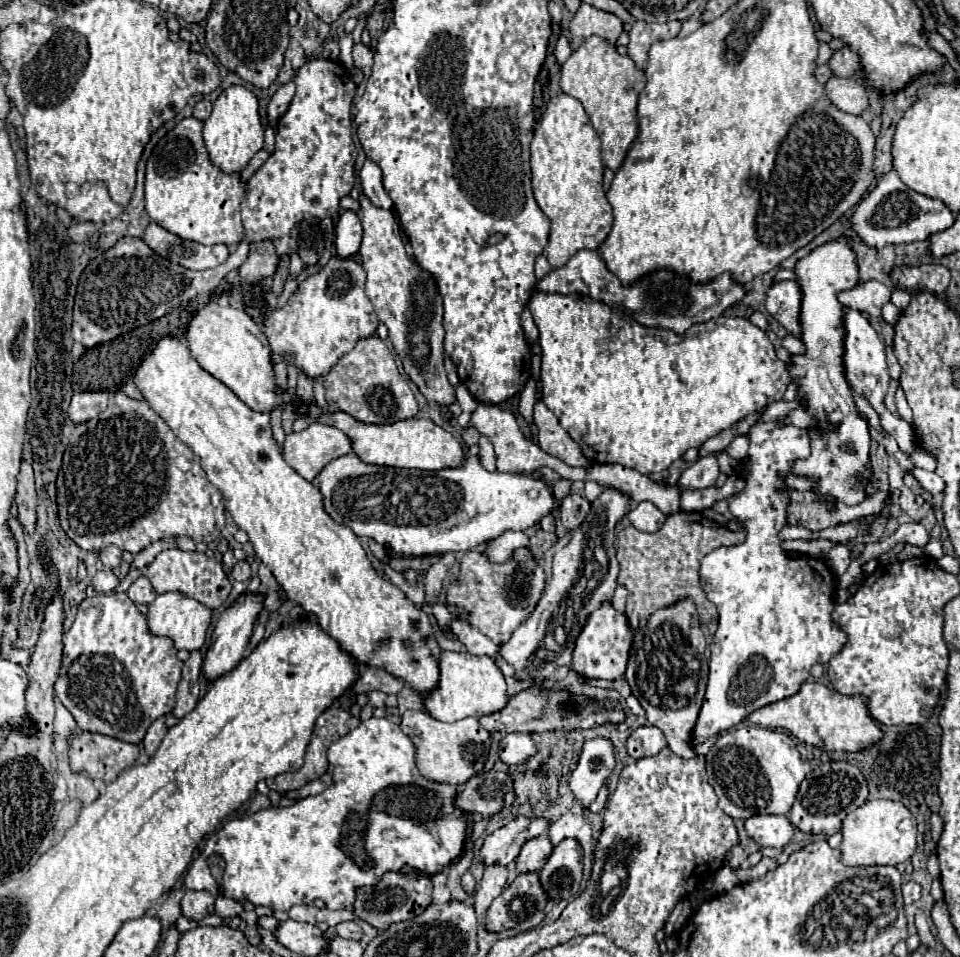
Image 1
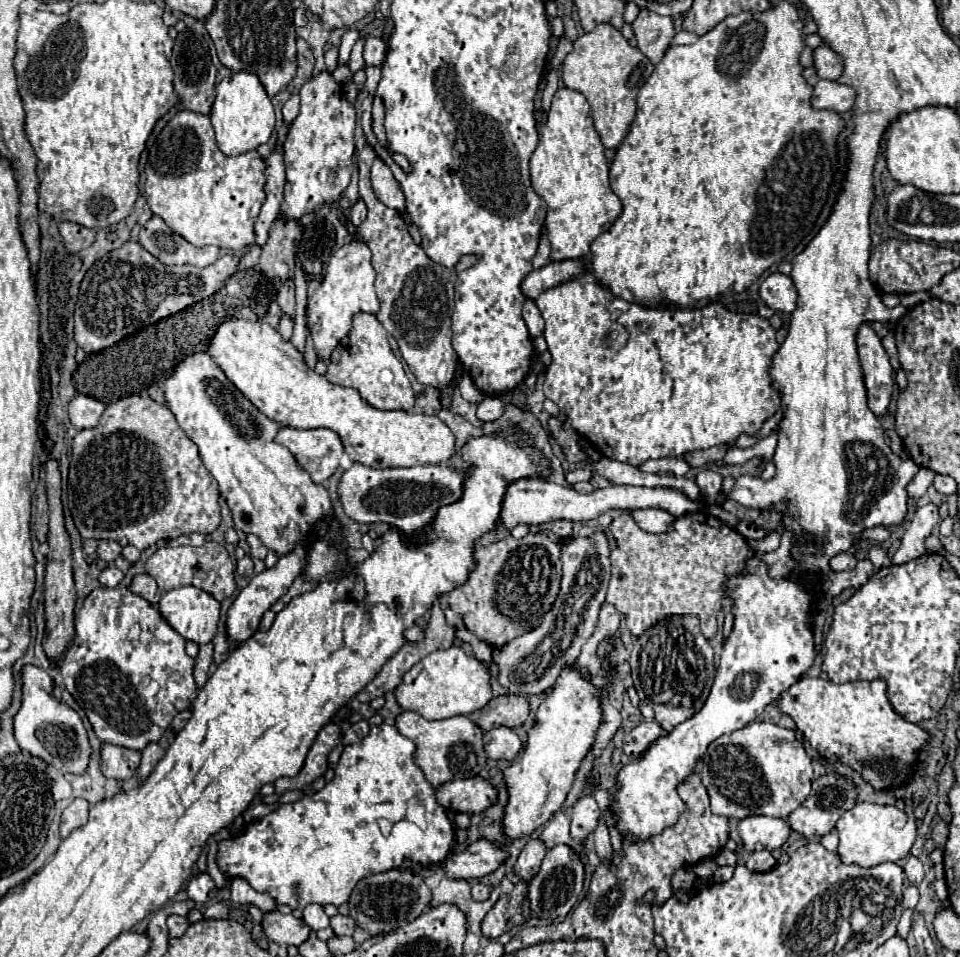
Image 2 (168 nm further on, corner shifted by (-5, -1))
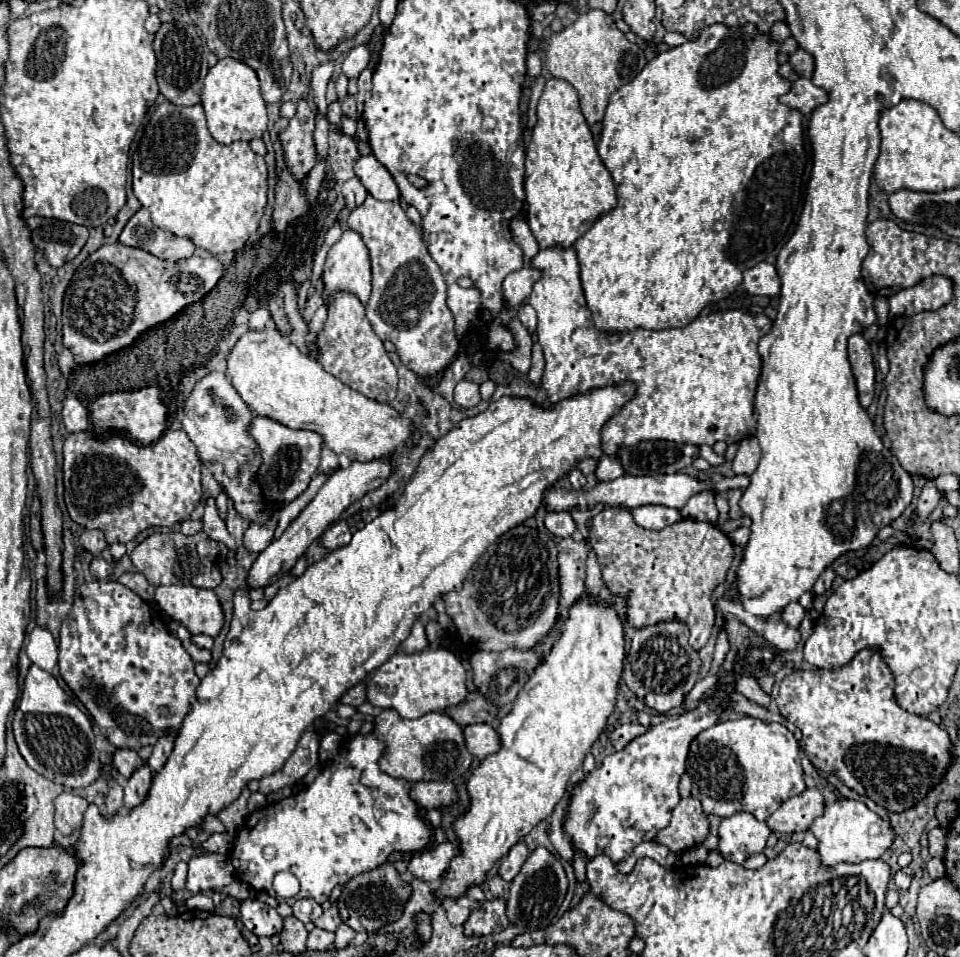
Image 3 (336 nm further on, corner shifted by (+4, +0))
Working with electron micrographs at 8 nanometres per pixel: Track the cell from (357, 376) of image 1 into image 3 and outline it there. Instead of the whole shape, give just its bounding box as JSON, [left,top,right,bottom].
[318,294,398,402]

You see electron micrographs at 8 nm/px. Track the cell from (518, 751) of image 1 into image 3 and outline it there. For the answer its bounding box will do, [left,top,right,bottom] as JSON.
[464,724,500,760]

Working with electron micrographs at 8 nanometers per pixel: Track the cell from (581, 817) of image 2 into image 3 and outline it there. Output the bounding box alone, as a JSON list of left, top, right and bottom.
[572,850,586,880]

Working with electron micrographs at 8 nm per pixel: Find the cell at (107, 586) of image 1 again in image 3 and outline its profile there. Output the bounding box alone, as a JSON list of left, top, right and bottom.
[90,558,112,580]

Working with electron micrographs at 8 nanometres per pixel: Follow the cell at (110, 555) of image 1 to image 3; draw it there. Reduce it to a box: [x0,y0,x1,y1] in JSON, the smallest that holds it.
[80,530,108,556]

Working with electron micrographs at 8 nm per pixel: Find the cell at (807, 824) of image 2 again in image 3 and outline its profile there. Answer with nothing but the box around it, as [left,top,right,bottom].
[768,788,824,834]

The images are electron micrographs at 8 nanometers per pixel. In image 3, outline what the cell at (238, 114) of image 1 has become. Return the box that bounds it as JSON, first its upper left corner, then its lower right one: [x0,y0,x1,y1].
[202,58,268,144]

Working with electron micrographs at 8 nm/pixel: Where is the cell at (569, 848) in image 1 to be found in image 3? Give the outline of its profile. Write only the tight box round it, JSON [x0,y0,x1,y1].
[506,846,568,930]

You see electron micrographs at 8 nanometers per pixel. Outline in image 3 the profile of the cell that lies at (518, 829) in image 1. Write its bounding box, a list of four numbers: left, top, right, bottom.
[408,842,460,882]

